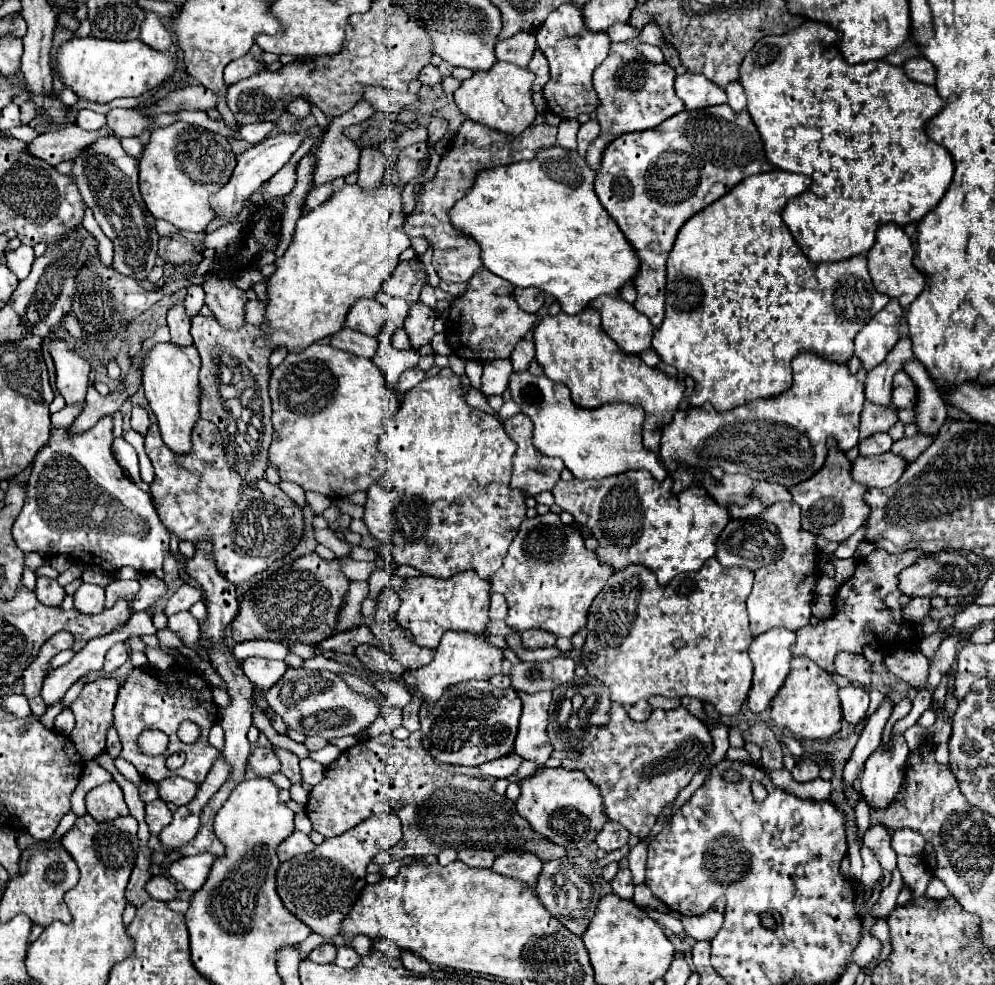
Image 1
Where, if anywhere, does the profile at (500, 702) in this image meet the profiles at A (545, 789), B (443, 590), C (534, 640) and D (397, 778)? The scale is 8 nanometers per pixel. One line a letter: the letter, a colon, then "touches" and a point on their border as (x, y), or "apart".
A: apart
B: apart
C: apart
D: touches (424, 747)

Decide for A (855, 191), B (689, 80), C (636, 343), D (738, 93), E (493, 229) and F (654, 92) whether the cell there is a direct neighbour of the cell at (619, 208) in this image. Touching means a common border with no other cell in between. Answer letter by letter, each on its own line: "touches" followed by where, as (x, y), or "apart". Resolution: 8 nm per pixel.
A: touches (760, 137)
B: touches (705, 107)
C: touches (644, 315)
D: touches (732, 108)
E: touches (618, 226)
F: touches (635, 131)

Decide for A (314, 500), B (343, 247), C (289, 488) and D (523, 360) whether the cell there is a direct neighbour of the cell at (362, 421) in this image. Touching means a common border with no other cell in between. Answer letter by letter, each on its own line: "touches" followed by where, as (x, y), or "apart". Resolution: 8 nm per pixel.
A: touches (320, 493)
B: touches (302, 349)
C: touches (294, 483)
D: apart

